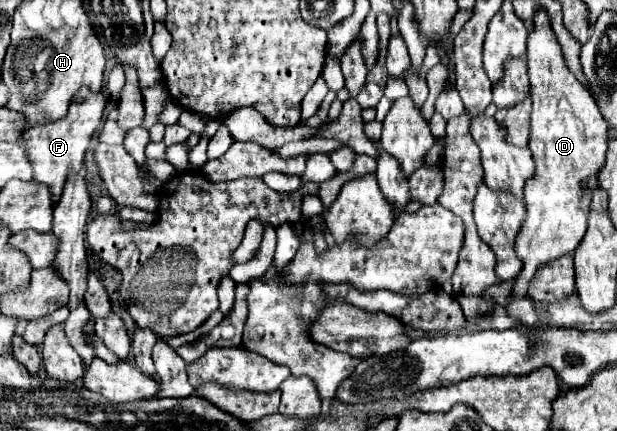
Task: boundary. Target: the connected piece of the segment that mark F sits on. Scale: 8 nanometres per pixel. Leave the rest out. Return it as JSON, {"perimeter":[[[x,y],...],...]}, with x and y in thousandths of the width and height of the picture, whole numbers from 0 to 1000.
{"perimeter":[[[136,204],[136,213],[130,213],[117,232],[107,274],[91,278],[91,283],[75,283],[68,292],[55,292],[39,306],[39,316],[36,316],[39,348],[42,348],[42,362],[49,367],[49,381],[55,394],[55,418],[68,422],[81,436],[88,473],[94,473],[94,459],[104,441],[104,427],[110,413],[110,390],[126,394],[133,385],[136,353],[149,325],[149,311],[162,292],[169,246],[172,246],[169,218],[152,218],[143,204]]]}

